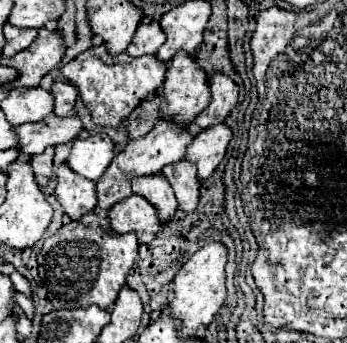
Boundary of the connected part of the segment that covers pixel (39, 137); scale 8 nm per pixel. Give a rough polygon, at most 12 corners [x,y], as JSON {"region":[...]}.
{"region":[[79,117],[19,125],[19,153],[37,155],[83,133]]}

